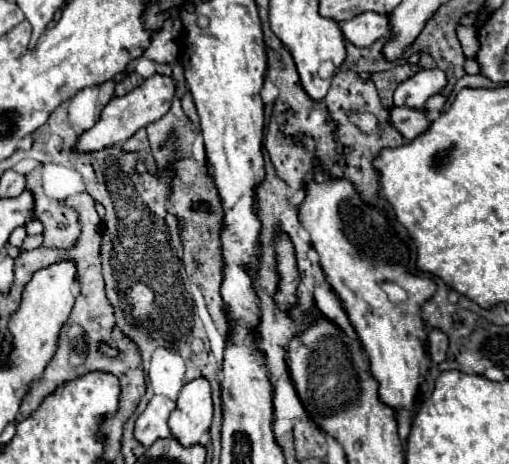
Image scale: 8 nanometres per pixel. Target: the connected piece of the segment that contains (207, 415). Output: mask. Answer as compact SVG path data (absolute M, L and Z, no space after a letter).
M198 377L186 383L176 403L178 405L168 421L170 433L186 447L194 443L204 446L210 443L211 437L202 438L204 433L209 432L213 419L212 391L208 379Z

